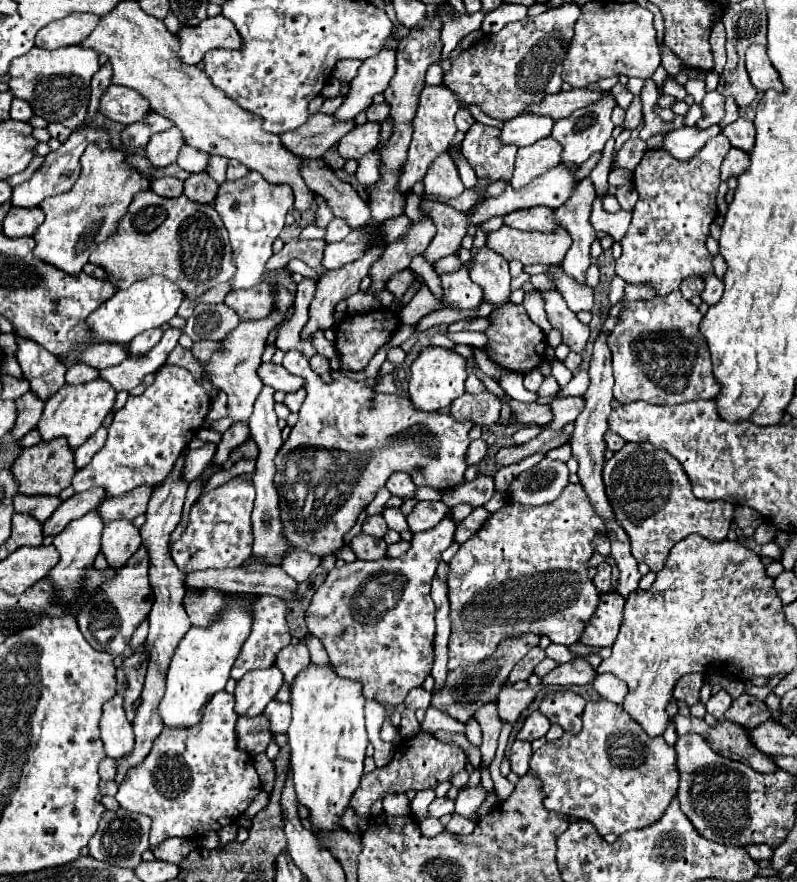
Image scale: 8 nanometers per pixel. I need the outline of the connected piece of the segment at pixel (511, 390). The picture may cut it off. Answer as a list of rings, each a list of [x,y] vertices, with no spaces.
[[[509,372],[501,378],[499,384],[512,399],[525,403],[537,401],[537,393],[533,393],[525,389],[522,374]]]

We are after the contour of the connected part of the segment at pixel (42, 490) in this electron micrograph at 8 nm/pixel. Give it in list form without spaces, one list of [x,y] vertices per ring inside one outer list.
[[[55,438],[51,442],[41,442],[33,448],[25,448],[11,466],[11,474],[19,482],[17,490],[27,496],[37,496],[37,494],[59,496],[67,486],[71,486],[71,478],[75,472],[77,468],[75,468],[73,452],[65,438]]]

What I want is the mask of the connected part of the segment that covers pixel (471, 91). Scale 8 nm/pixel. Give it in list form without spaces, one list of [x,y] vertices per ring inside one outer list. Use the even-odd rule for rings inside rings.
[[[563,4],[541,16],[507,24],[497,34],[485,34],[471,48],[453,58],[453,66],[443,76],[443,84],[457,94],[457,100],[471,106],[477,104],[483,114],[497,120],[521,116],[531,104],[547,94],[561,92],[561,64],[567,54],[573,24],[581,14],[581,6]]]

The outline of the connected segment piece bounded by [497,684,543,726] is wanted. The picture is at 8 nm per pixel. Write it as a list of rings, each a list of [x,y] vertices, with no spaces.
[[[541,684],[537,688],[527,688],[527,690],[513,690],[511,686],[505,686],[497,698],[501,722],[509,722],[511,726],[515,726],[519,716],[529,708],[529,704],[535,700],[535,696],[541,690],[543,690]]]

